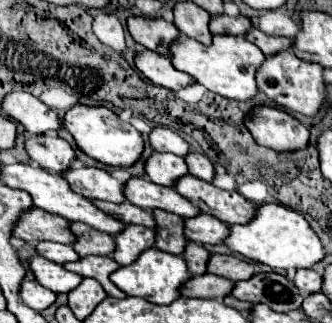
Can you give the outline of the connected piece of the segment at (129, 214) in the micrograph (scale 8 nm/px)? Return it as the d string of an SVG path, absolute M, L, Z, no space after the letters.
M96 202L96 206L114 216L116 220L122 220L126 224L142 224L146 228L154 228L156 226L156 220L152 218L152 212L144 210L144 208L138 208L130 202L122 202L122 204L112 204L112 202Z

